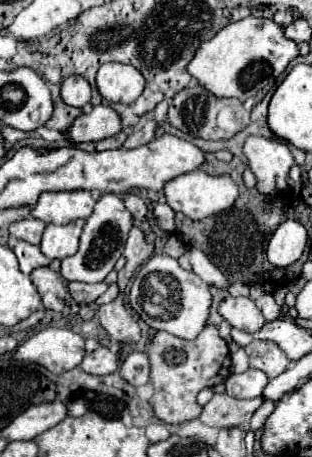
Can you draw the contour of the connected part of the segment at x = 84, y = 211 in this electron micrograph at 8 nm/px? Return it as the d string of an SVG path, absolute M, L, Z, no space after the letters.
M65 191L65 193L43 193L33 205L31 217L45 223L65 225L75 219L87 219L93 211L91 191Z

